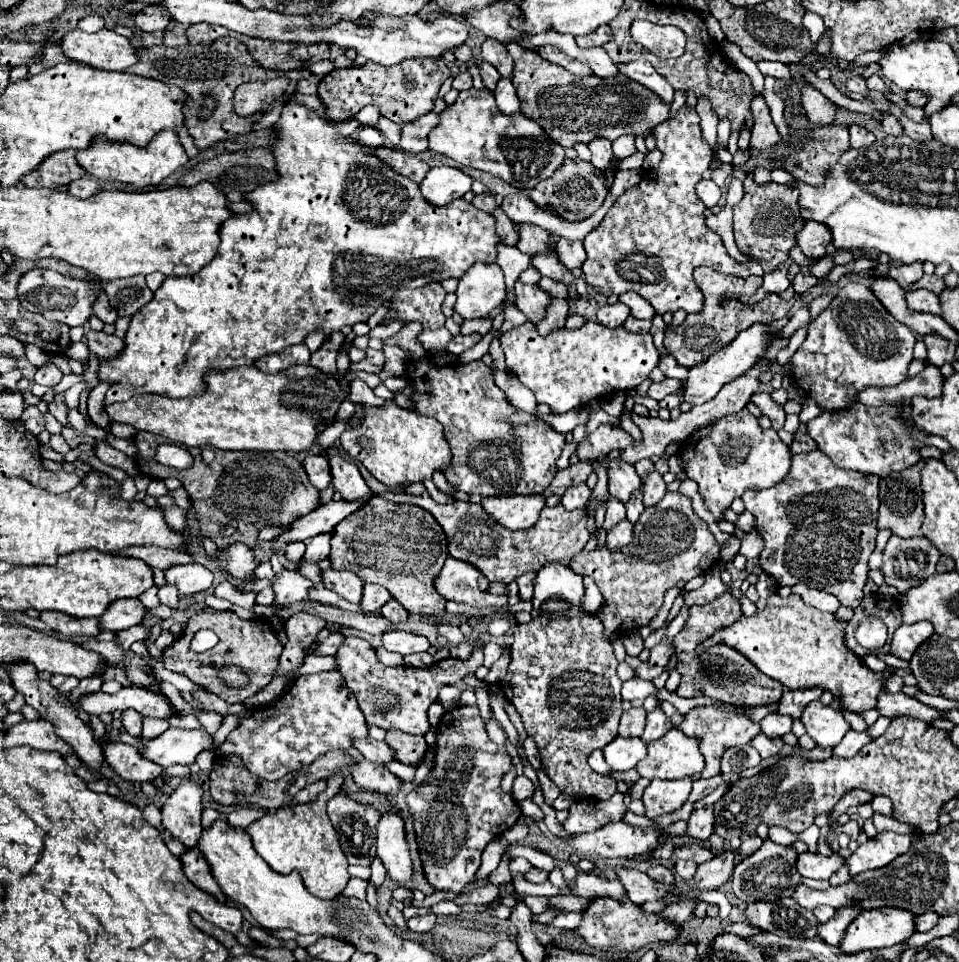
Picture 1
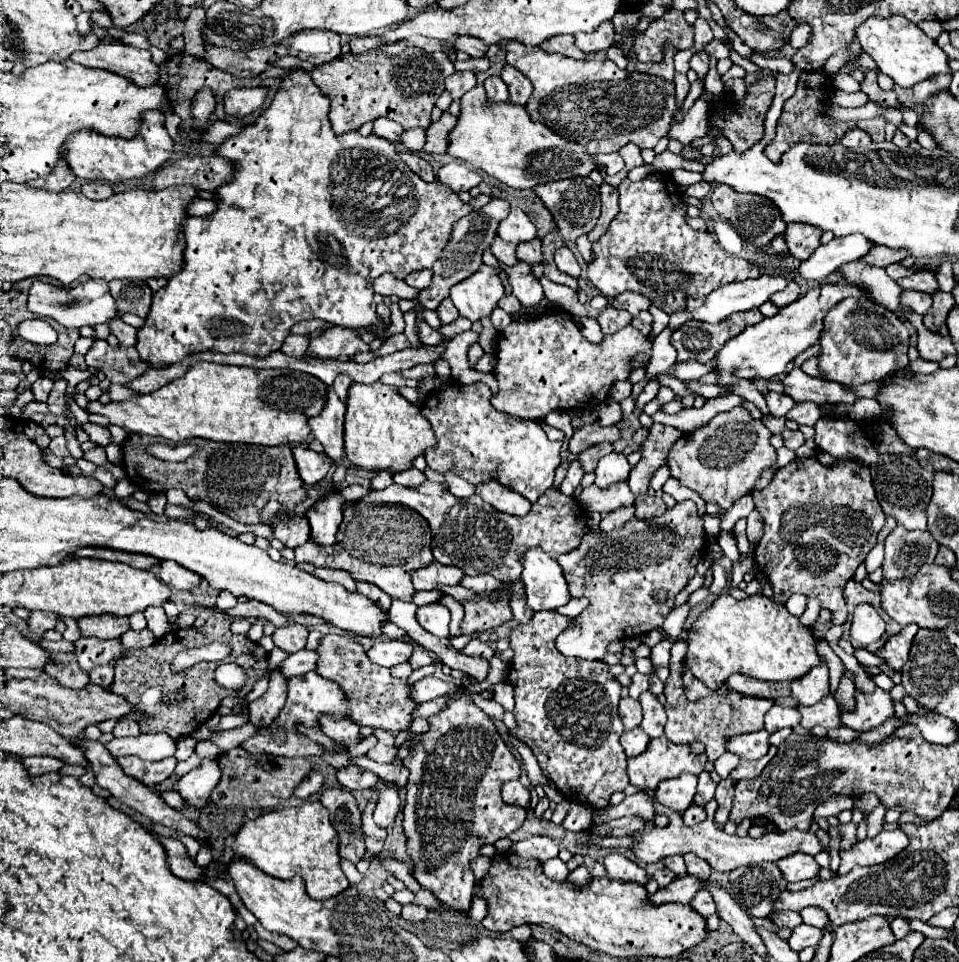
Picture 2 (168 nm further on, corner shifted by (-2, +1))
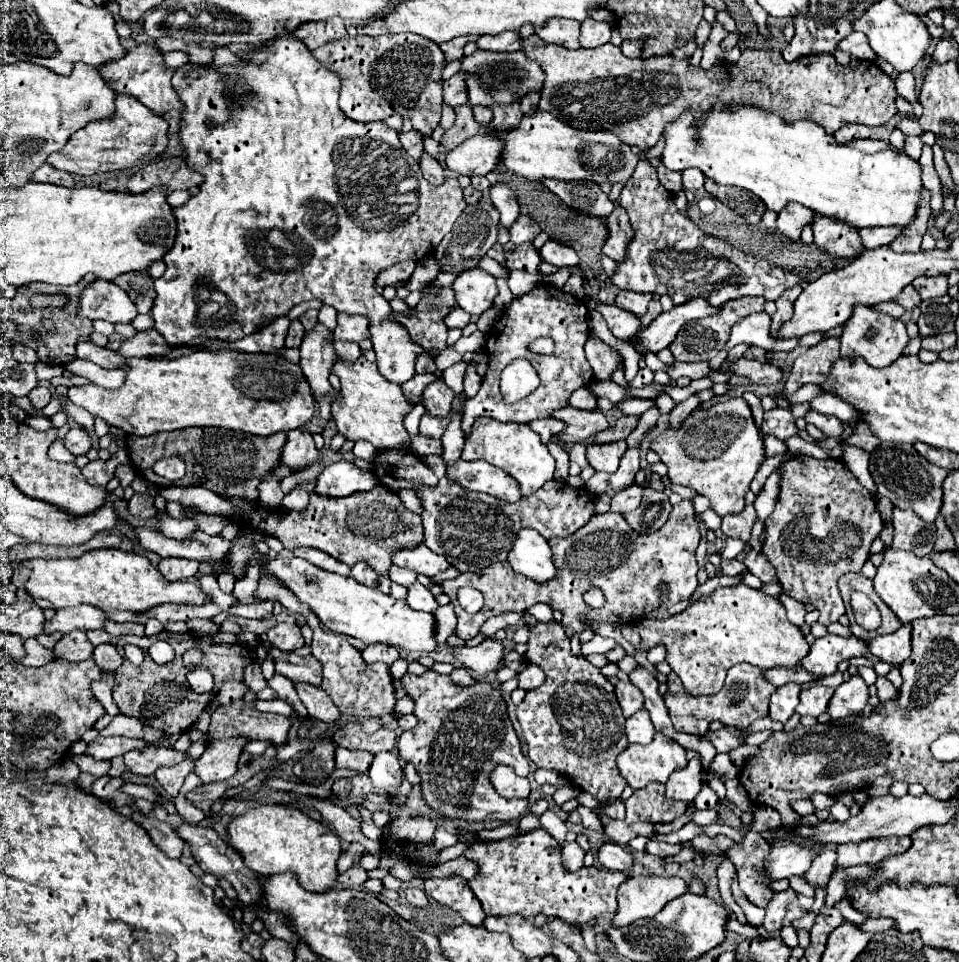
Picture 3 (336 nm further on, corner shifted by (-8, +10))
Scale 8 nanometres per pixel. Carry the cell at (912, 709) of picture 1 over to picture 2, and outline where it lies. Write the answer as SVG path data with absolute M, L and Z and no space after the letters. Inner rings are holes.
M875 687L871 693L863 693L855 689L855 709L847 711L841 707L843 715L843 727L855 729L855 731L869 731L877 725L881 725L885 719L893 715L893 703L887 691Z

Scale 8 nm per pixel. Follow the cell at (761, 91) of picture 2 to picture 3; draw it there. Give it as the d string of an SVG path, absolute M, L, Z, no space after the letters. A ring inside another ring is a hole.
M537 34L521 40L521 50L529 60L539 62L545 72L545 82L541 88L539 110L545 110L559 118L561 122L589 132L613 132L623 144L637 146L639 150L655 146L663 128L673 122L681 112L691 110L697 120L703 120L715 104L723 106L755 106L765 112L779 114L787 122L795 120L813 120L833 134L843 124L865 124L880 126L887 123L898 111L894 103L895 88L893 80L879 70L875 62L851 60L849 66L835 64L831 54L805 56L795 62L783 62L777 48L765 50L743 50L737 64L715 64L711 70L695 68L689 60L677 60L675 56L659 58L627 58L621 48L613 44L603 44L597 48L579 48L569 50L557 44L543 42Z

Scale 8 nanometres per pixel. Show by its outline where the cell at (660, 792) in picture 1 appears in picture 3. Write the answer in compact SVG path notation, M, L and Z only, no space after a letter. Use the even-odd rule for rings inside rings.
M699 758L689 760L689 764L681 770L675 770L667 780L667 798L681 800L681 802L693 802L693 798L701 790L701 762Z

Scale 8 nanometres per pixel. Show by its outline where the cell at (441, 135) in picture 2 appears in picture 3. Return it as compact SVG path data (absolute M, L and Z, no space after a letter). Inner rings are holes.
M469 104L457 106L457 108L455 108L455 114L457 114L455 124L453 124L453 126L443 134L443 138L441 138L441 146L443 146L445 150L453 150L453 148L459 146L463 140L475 136L475 134L481 130L481 124L475 122Z

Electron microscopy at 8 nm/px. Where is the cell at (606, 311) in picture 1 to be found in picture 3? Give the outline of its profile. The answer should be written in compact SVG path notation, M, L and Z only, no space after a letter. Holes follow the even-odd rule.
M595 304L595 310L599 310L613 332L615 338L619 340L629 340L633 334L639 332L639 318L629 314L629 310L621 310L615 304Z

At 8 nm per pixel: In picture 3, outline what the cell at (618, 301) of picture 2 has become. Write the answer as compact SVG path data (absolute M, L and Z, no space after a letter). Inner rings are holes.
M621 290L615 298L615 304L623 310L633 312L635 316L643 316L647 312L647 304L651 302L651 294L641 294L641 292L631 292L631 290Z

